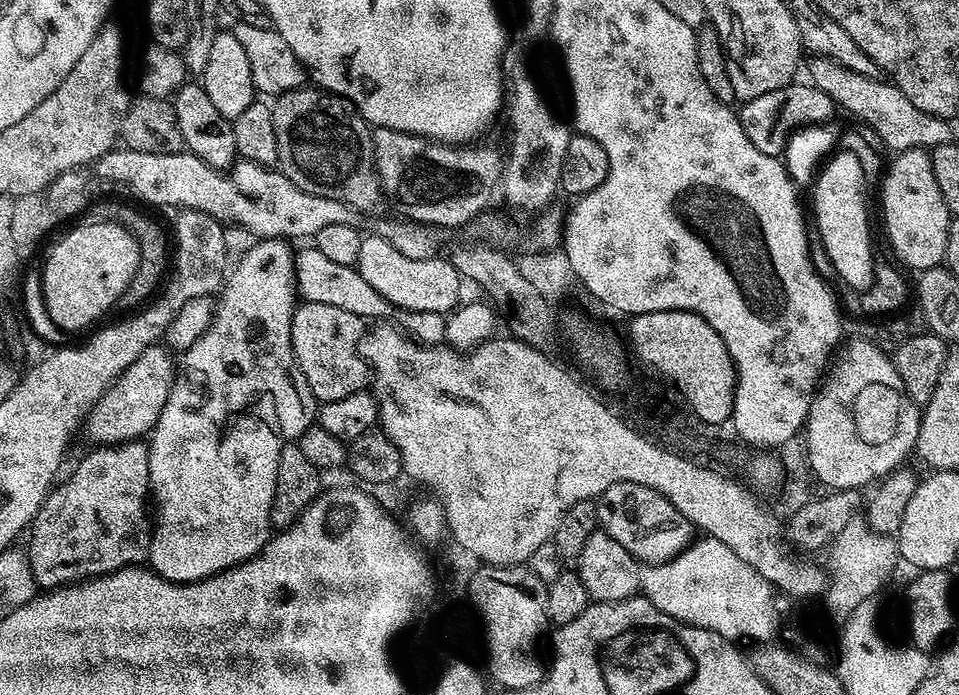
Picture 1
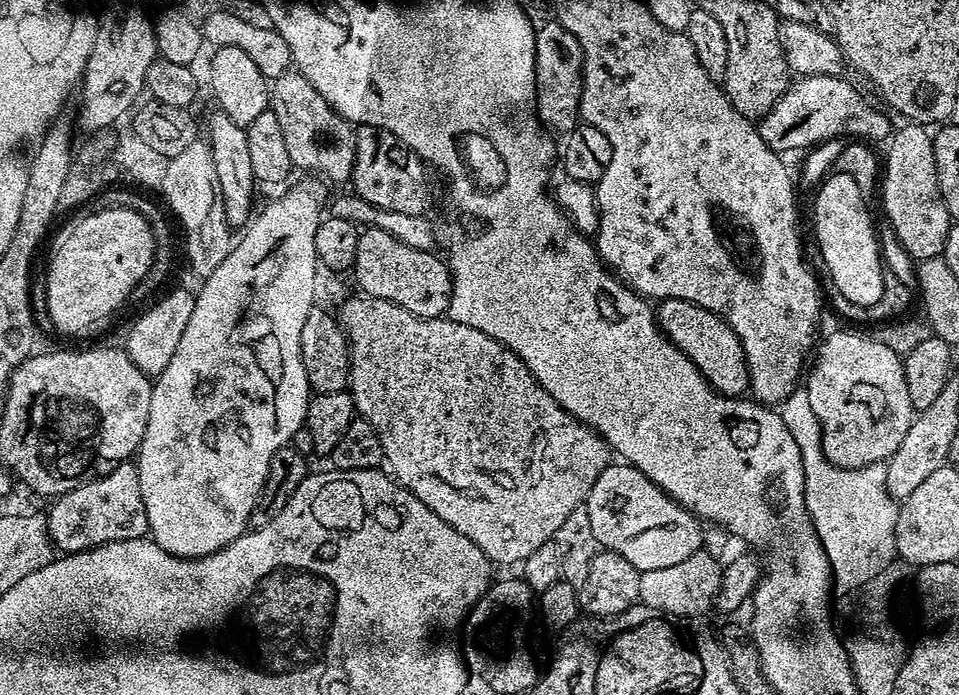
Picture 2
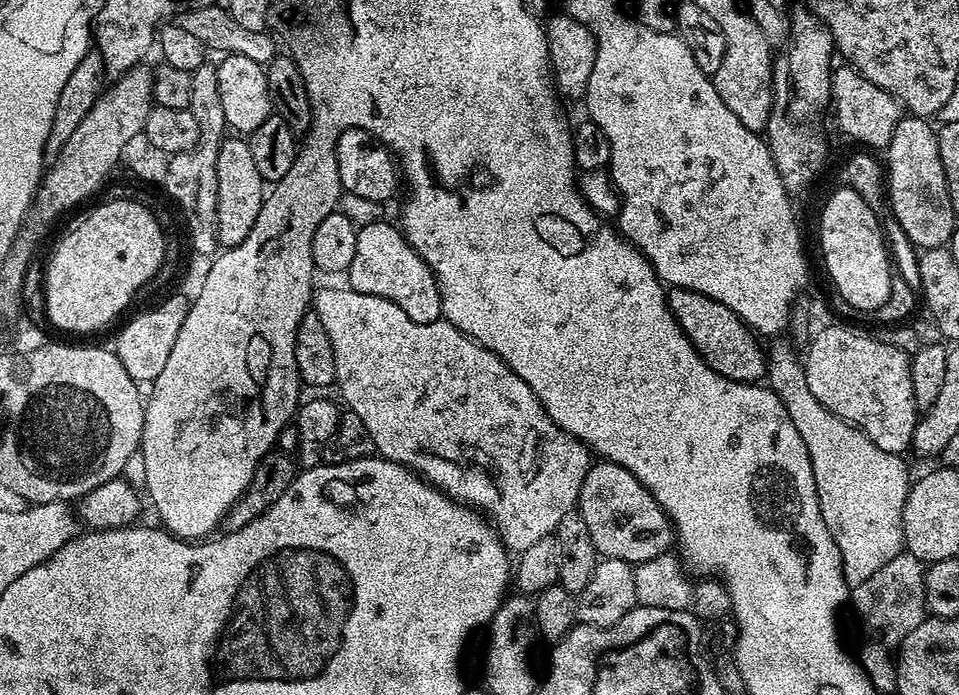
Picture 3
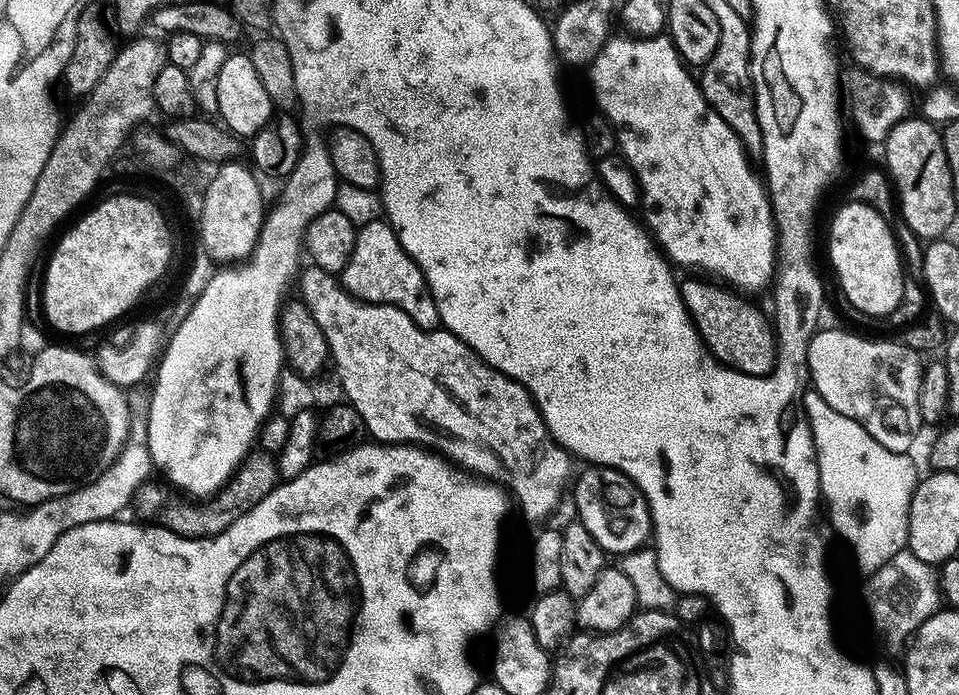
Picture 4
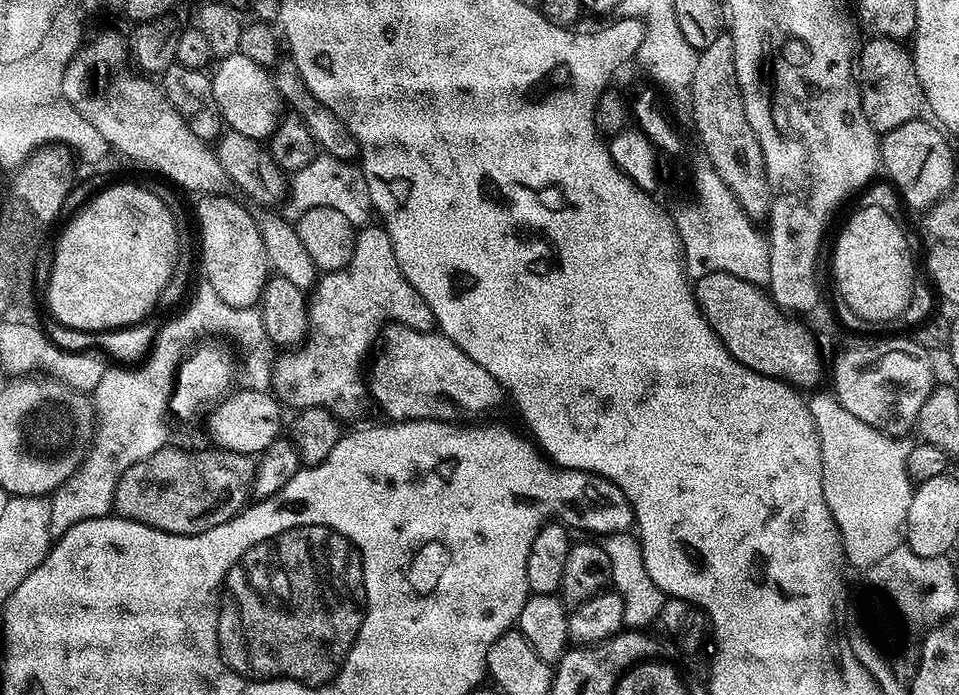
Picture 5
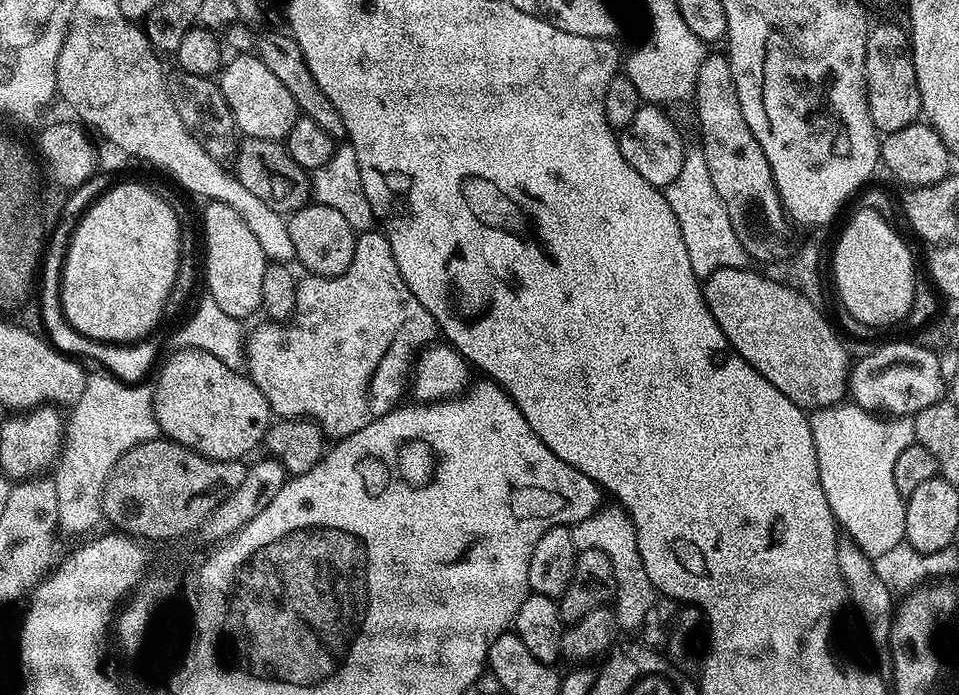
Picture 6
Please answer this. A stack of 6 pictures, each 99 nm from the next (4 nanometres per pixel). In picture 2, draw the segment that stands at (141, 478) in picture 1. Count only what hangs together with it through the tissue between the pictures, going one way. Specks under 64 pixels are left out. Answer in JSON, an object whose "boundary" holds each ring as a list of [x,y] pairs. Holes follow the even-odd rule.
{"boundary":[[[121,462],[109,468],[96,479],[87,480],[65,496],[53,499],[51,504],[52,509],[46,512],[48,536],[64,554],[149,535],[142,486],[138,482],[136,465],[132,462]]]}

